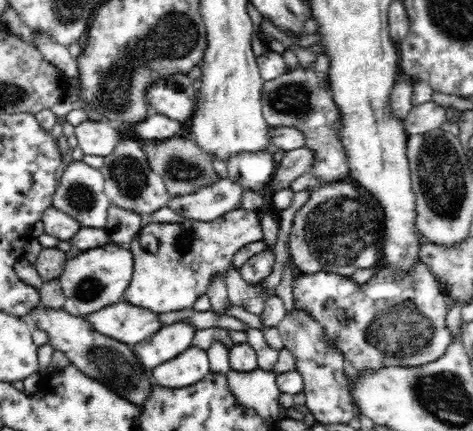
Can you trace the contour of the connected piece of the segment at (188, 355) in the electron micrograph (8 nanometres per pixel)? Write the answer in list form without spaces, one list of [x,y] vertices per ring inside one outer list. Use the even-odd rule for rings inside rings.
[[[188,347],[172,358],[154,368],[151,379],[156,385],[166,388],[184,388],[204,380],[211,370],[207,350]]]

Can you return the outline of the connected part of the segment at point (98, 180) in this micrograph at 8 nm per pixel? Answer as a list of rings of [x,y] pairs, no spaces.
[[[74,159],[64,167],[51,206],[76,220],[80,227],[104,229],[108,222],[108,210],[114,205],[105,194],[104,173],[82,159]]]

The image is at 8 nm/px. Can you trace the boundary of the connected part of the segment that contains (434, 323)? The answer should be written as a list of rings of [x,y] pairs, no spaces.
[[[418,258],[405,271],[386,265],[377,269],[373,276],[362,284],[351,276],[328,272],[314,274],[296,273],[293,281],[293,301],[295,310],[307,312],[322,329],[321,340],[335,348],[344,360],[356,368],[357,374],[394,366],[423,366],[444,356],[454,340],[453,332],[446,324],[448,295],[444,285],[438,281],[436,273],[422,259]]]

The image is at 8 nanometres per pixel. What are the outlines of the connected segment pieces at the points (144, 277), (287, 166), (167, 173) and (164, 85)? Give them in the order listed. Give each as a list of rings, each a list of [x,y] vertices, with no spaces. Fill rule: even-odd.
[[[236,209],[231,210],[230,212],[226,212],[224,216],[213,220],[212,222],[202,222],[199,220],[192,219],[184,219],[181,222],[158,222],[158,223],[148,223],[140,229],[139,236],[142,234],[154,234],[156,236],[156,240],[158,240],[159,252],[158,254],[151,254],[146,251],[146,249],[142,249],[140,247],[140,243],[138,243],[139,239],[132,240],[129,243],[129,249],[132,251],[134,257],[134,268],[133,268],[133,276],[131,278],[130,284],[126,292],[124,292],[124,300],[128,301],[130,304],[133,304],[137,307],[144,307],[150,310],[156,311],[156,313],[168,312],[170,310],[178,310],[181,308],[192,308],[194,306],[194,302],[198,300],[198,298],[202,298],[204,294],[208,295],[208,290],[210,290],[210,284],[212,284],[212,280],[219,276],[219,278],[226,278],[226,274],[230,272],[230,268],[233,268],[233,258],[234,254],[240,250],[240,247],[246,246],[246,244],[250,244],[250,242],[256,242],[257,240],[263,239],[262,223],[260,223],[260,217],[258,217],[258,213],[255,210],[248,209]]]
[[[308,146],[284,151],[282,161],[276,174],[274,174],[274,180],[272,180],[268,193],[273,194],[288,188],[304,172],[312,171],[314,164],[316,164],[316,151]]]
[[[174,136],[159,141],[144,140],[142,145],[149,167],[156,175],[161,176],[171,197],[194,194],[202,186],[208,186],[208,184],[214,184],[214,182],[220,180],[215,171],[215,164],[187,136]]]
[[[187,74],[173,75],[160,80],[149,91],[152,112],[164,114],[173,120],[189,122],[196,109],[198,91]]]

